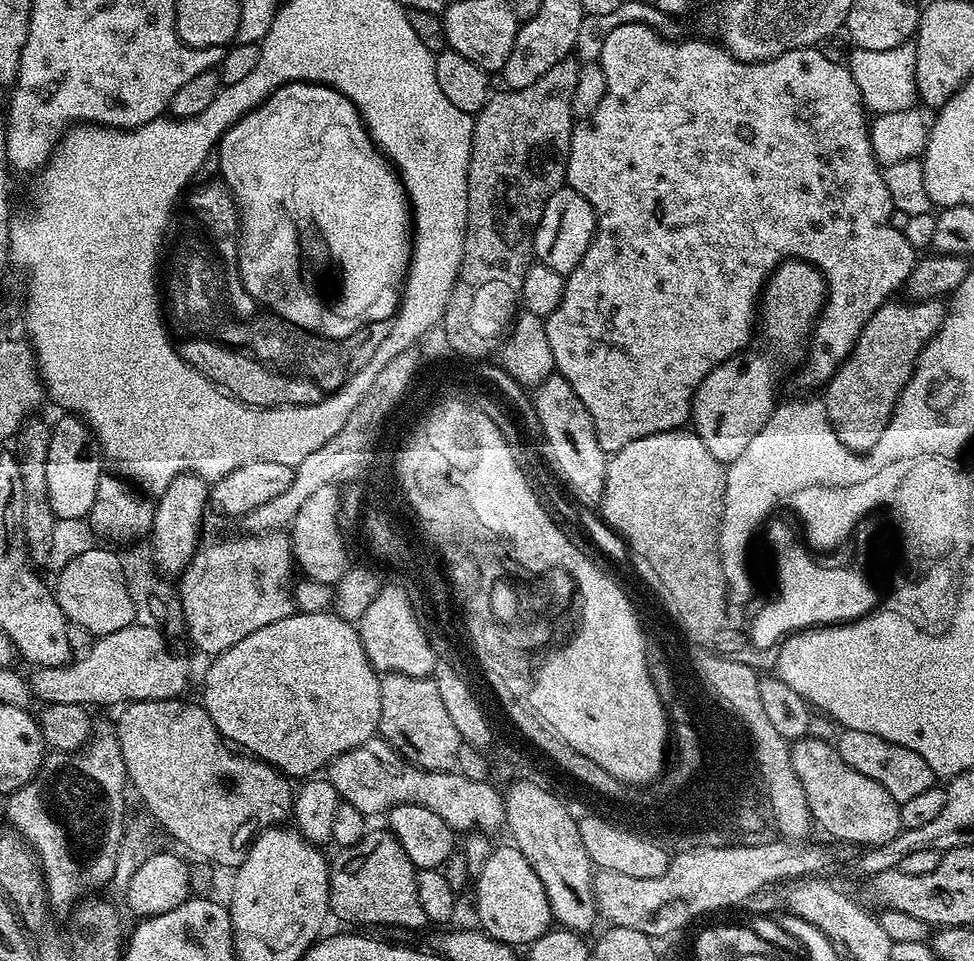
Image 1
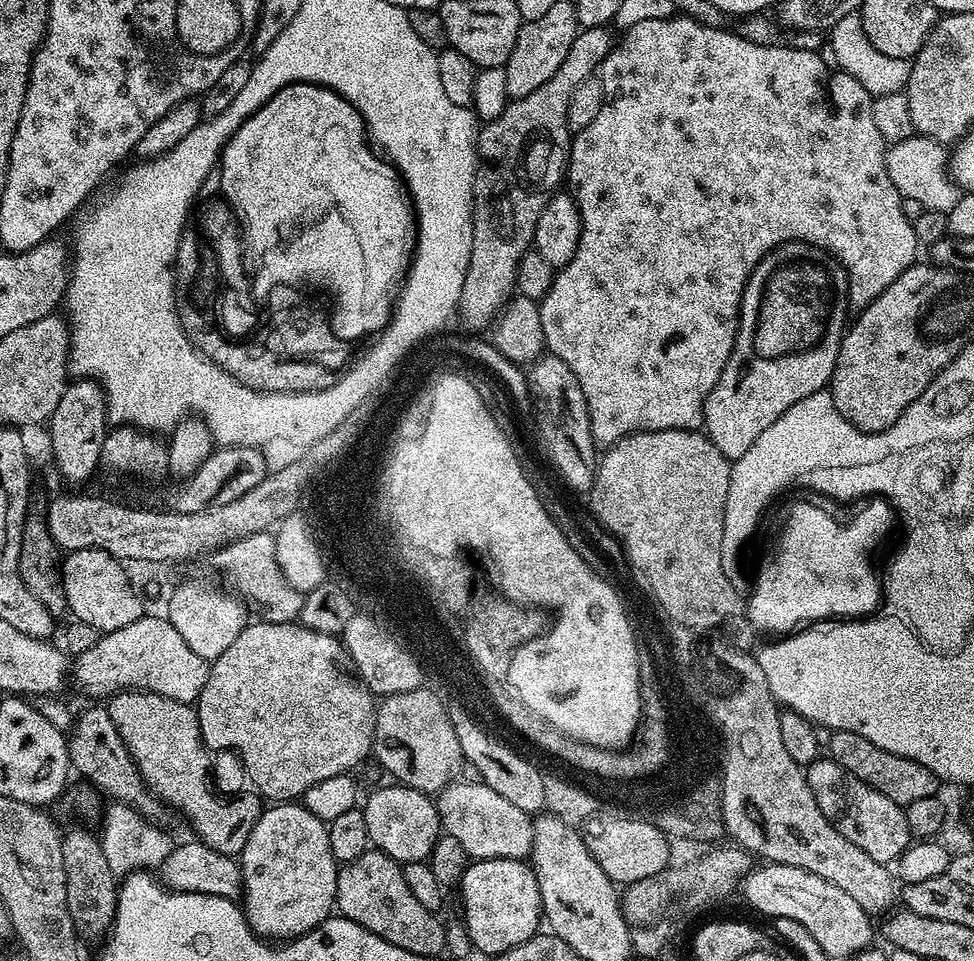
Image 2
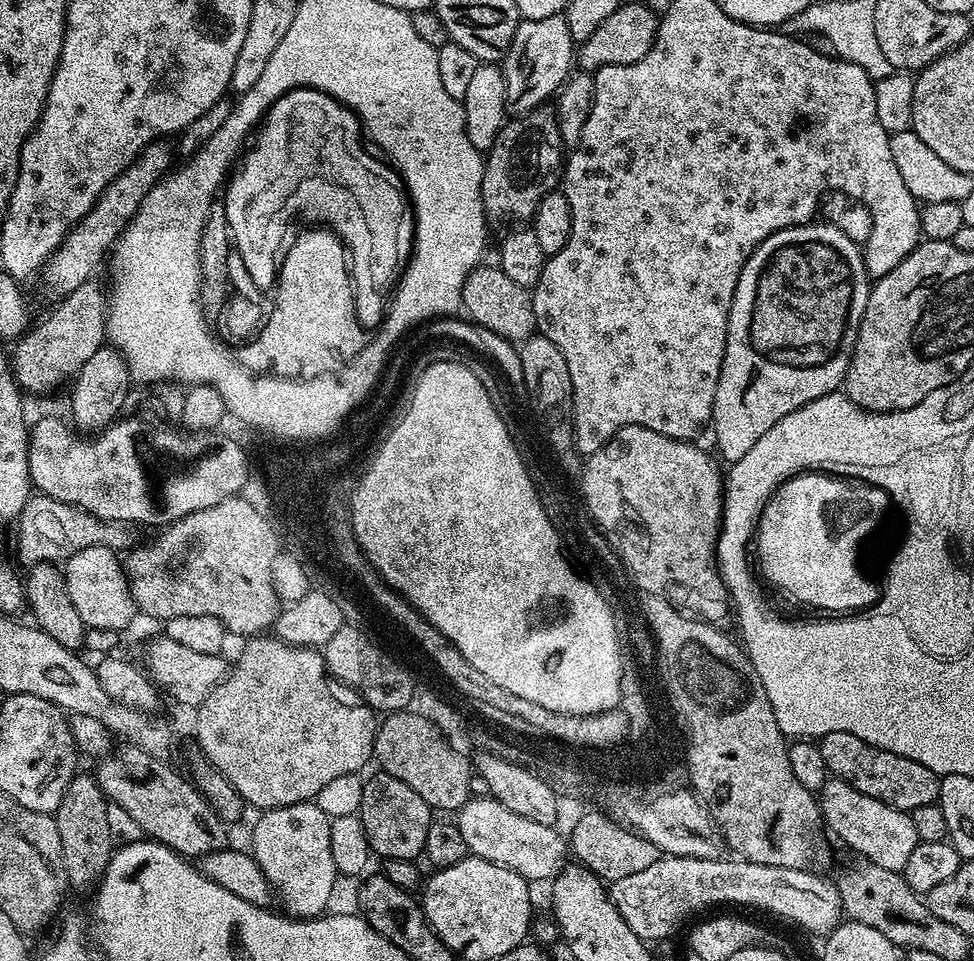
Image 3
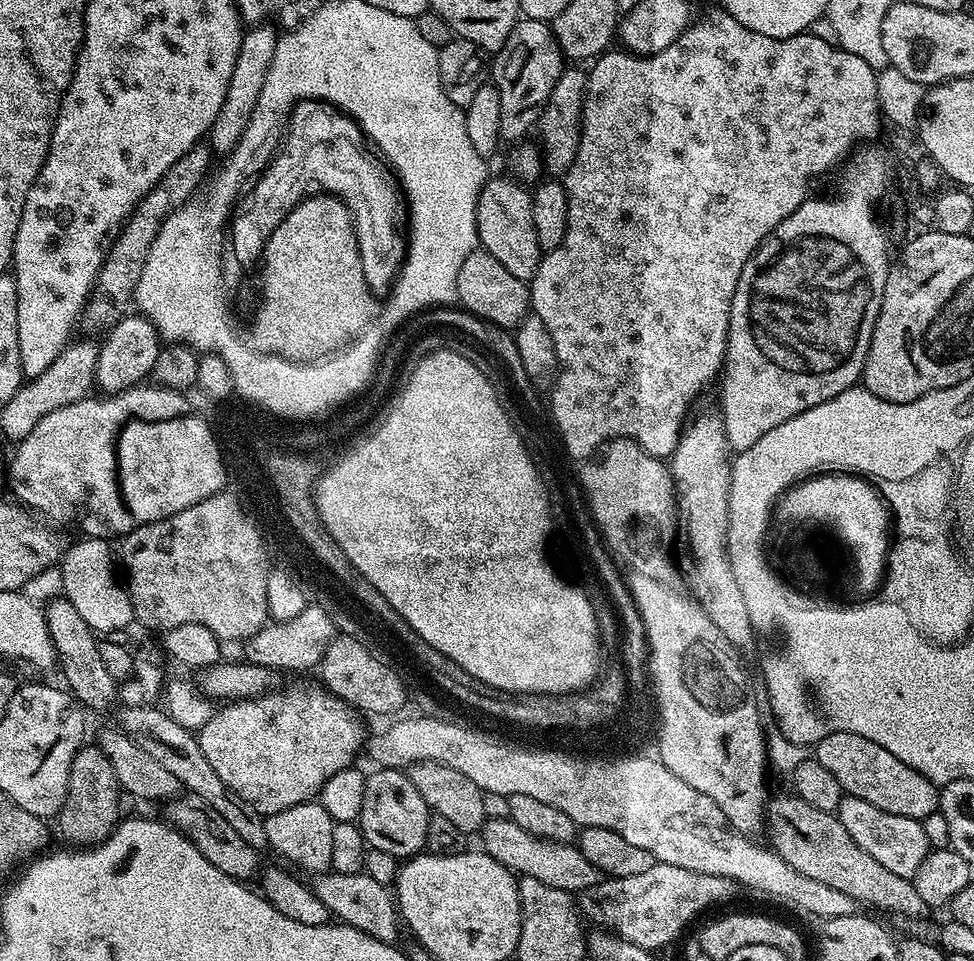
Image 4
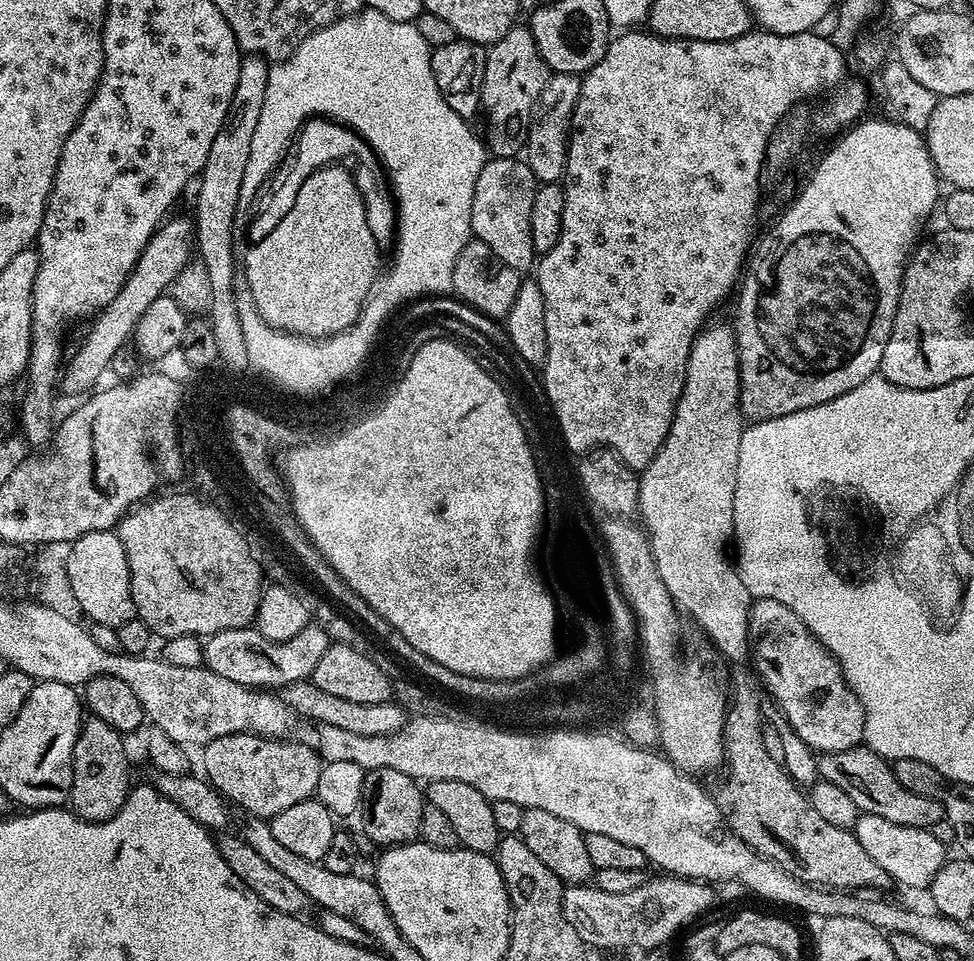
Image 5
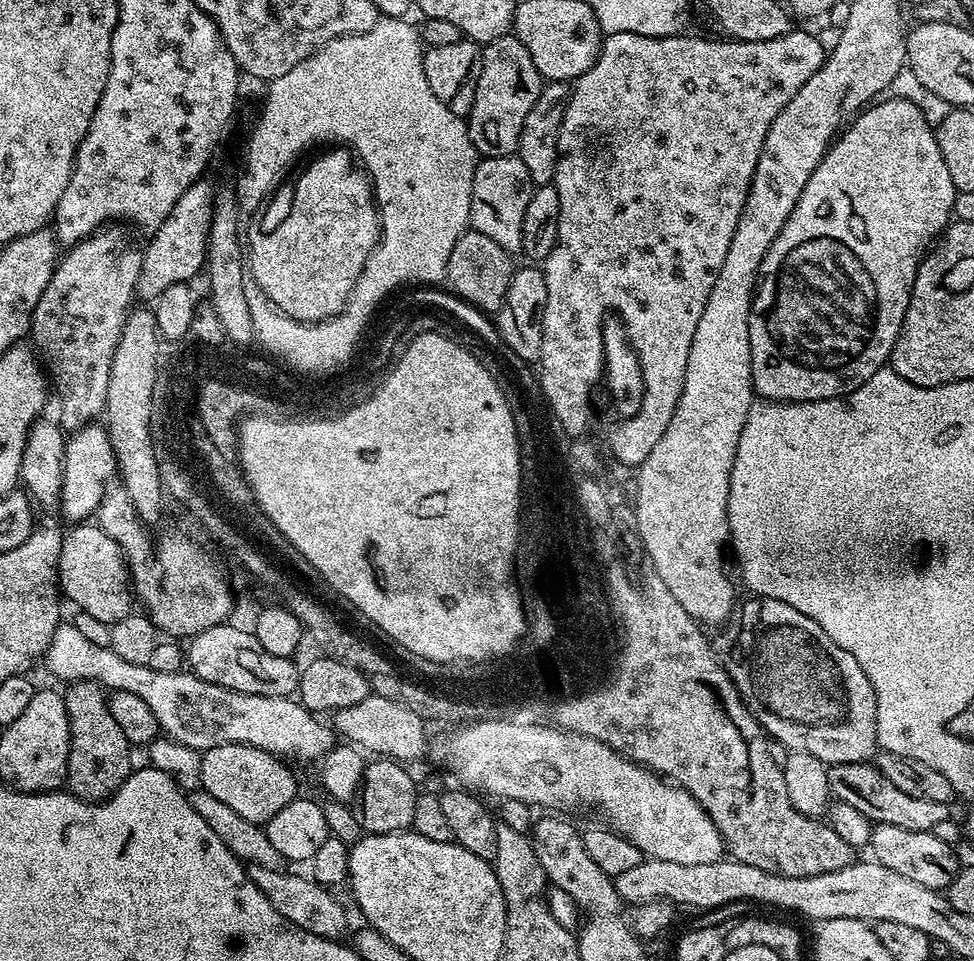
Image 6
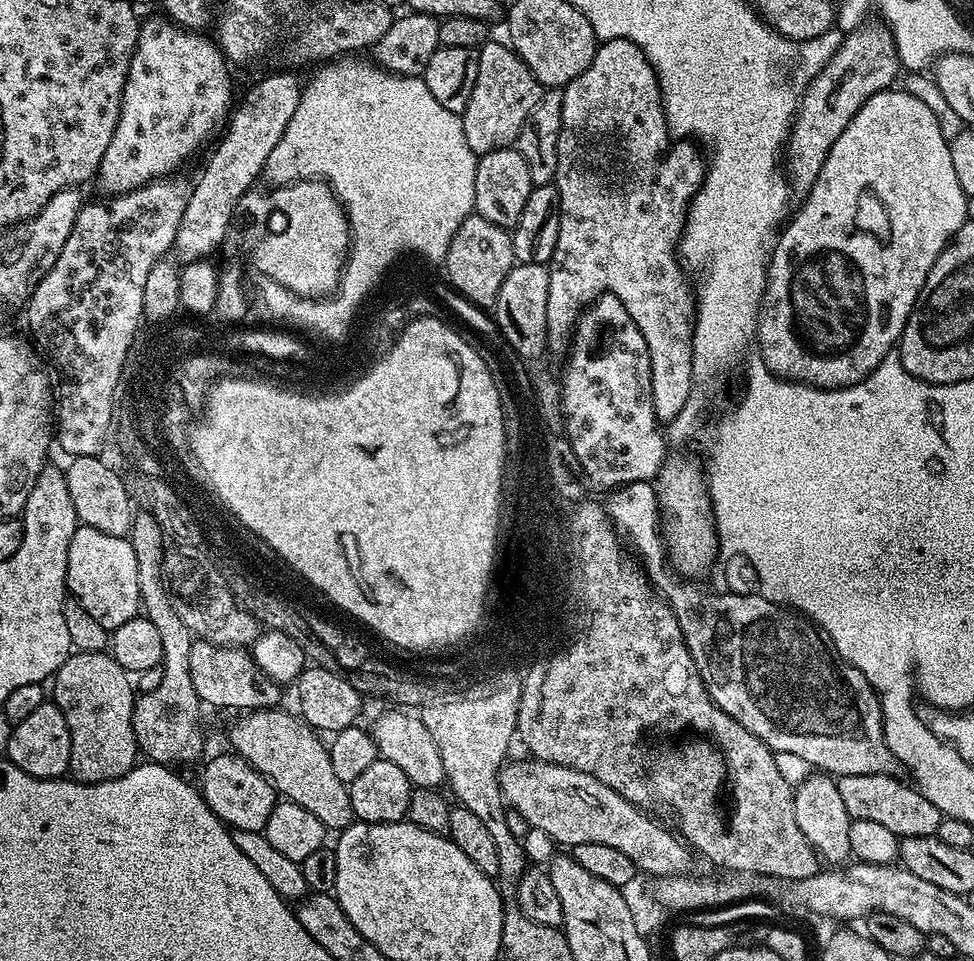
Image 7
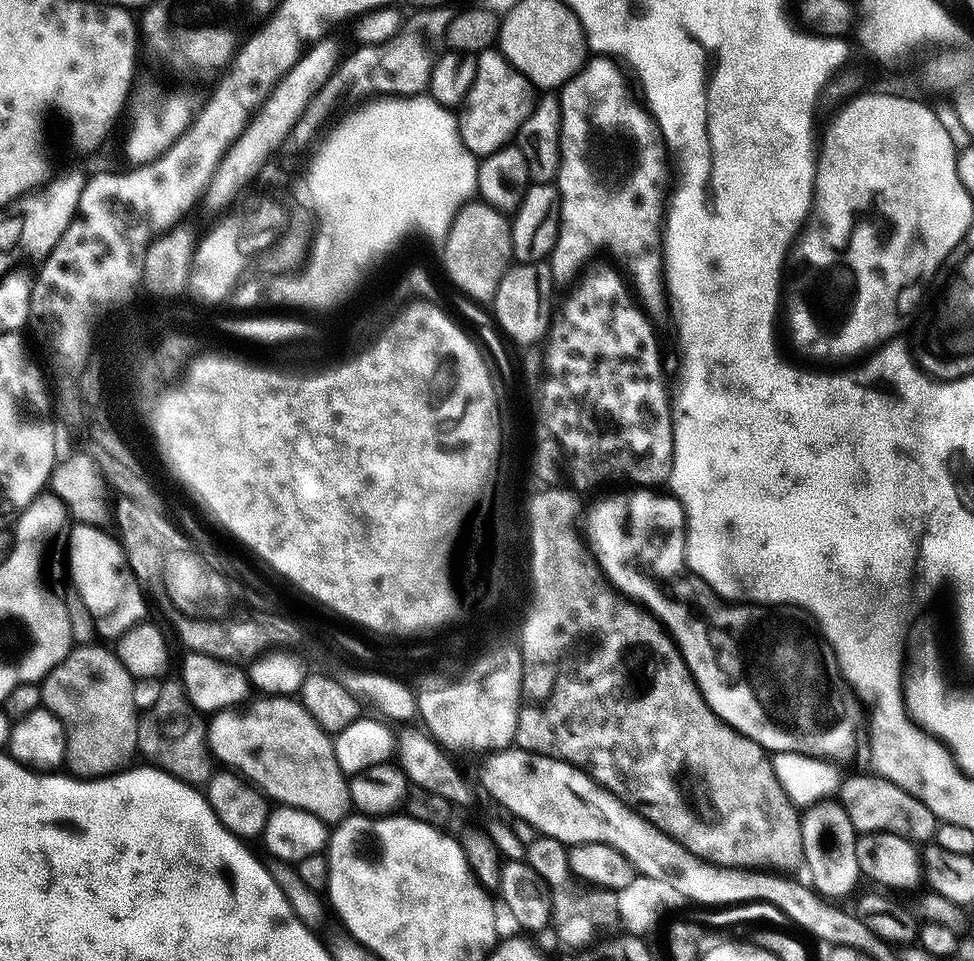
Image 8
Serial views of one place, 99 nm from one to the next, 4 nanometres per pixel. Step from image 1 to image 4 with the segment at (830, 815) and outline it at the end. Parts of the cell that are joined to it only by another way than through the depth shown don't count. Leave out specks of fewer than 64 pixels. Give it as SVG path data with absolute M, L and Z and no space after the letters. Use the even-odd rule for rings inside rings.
M845 795L840 800L834 813L846 826L846 834L854 838L870 858L882 862L886 870L892 871L899 876L913 877L922 860L930 851L926 842L926 830L922 830L919 820L914 818L902 818L902 814L886 814L886 810L878 810L878 806L870 806L870 802L862 802L862 798L854 798Z

